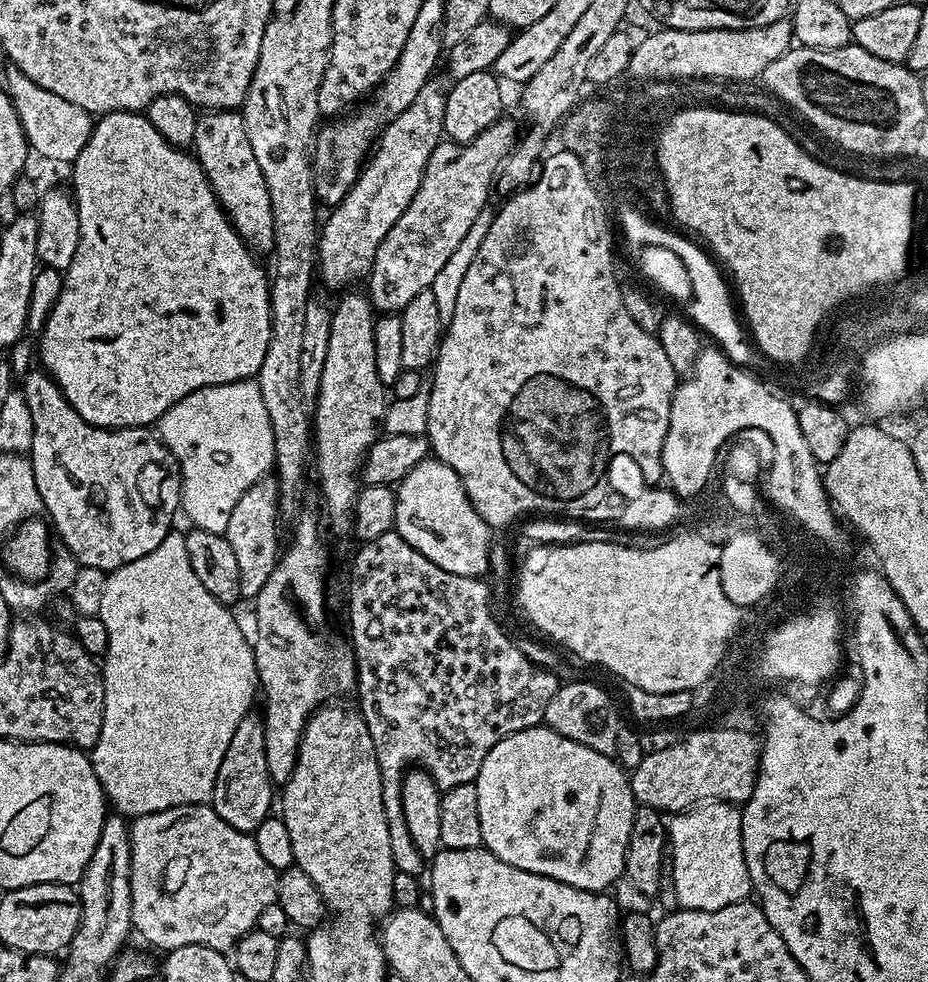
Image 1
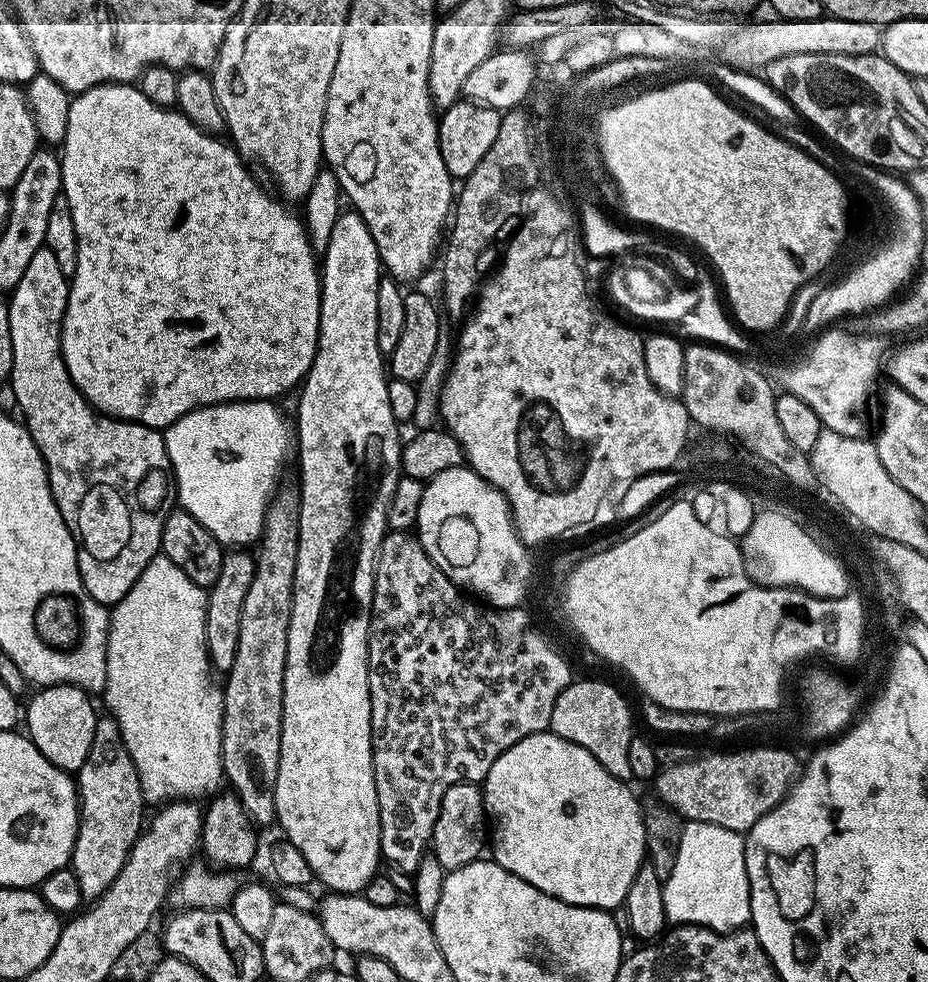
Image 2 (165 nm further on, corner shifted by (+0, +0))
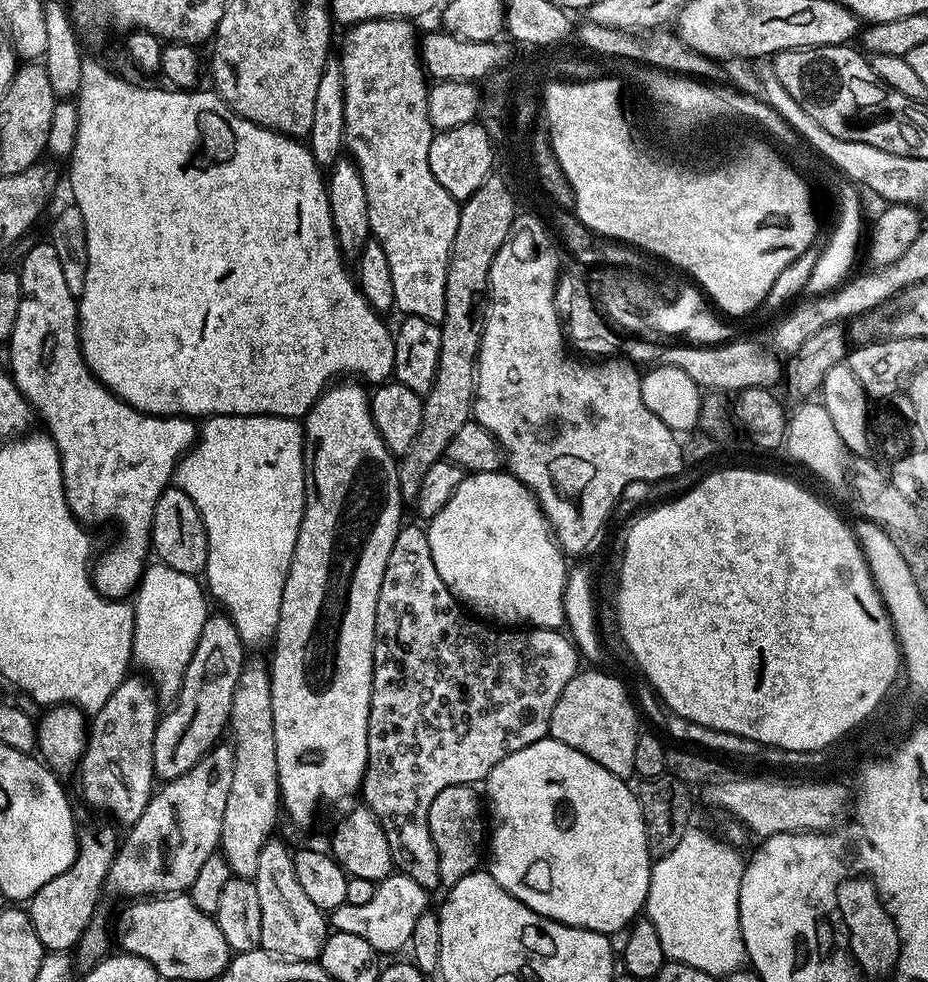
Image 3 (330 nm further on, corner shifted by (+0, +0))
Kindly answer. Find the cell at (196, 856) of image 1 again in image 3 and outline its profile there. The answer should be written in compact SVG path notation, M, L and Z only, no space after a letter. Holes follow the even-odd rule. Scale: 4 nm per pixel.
M393 874L377 883L374 898L362 906L345 903L330 912L330 924L335 931L346 934L358 934L358 938L366 938L370 946L381 954L396 952L399 948L407 949L412 943L414 926L424 912L429 911L429 889L418 886L414 878L403 874Z

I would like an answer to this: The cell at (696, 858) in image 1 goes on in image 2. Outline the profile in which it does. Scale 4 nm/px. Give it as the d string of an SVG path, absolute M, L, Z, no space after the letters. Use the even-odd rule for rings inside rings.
M687 821L683 825L677 861L674 862L669 880L664 882L664 901L666 914L673 925L696 924L715 932L734 932L745 927L752 919L752 911L744 857L744 836L710 822Z

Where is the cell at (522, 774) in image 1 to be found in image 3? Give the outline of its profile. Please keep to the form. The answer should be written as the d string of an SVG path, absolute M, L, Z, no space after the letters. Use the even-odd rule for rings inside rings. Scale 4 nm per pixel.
M545 738L502 758L494 770L490 770L486 781L486 812L490 817L490 843L486 848L486 871L511 896L515 892L648 892L654 859L647 848L646 822L643 820L643 807L635 791L628 789L627 779L610 774L598 762L586 754L566 746L562 742Z

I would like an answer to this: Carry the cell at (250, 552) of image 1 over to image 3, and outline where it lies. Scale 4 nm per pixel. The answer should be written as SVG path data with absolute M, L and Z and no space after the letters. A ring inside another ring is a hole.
M220 610L209 614L206 622L202 622L202 634L198 634L198 646L194 646L182 686L176 699L171 701L169 708L172 709L161 715L156 726L152 761L157 781L167 782L182 777L217 745L223 732L225 735L234 686L238 684L238 674L246 663L244 652L246 645L234 622L230 622L230 618Z

